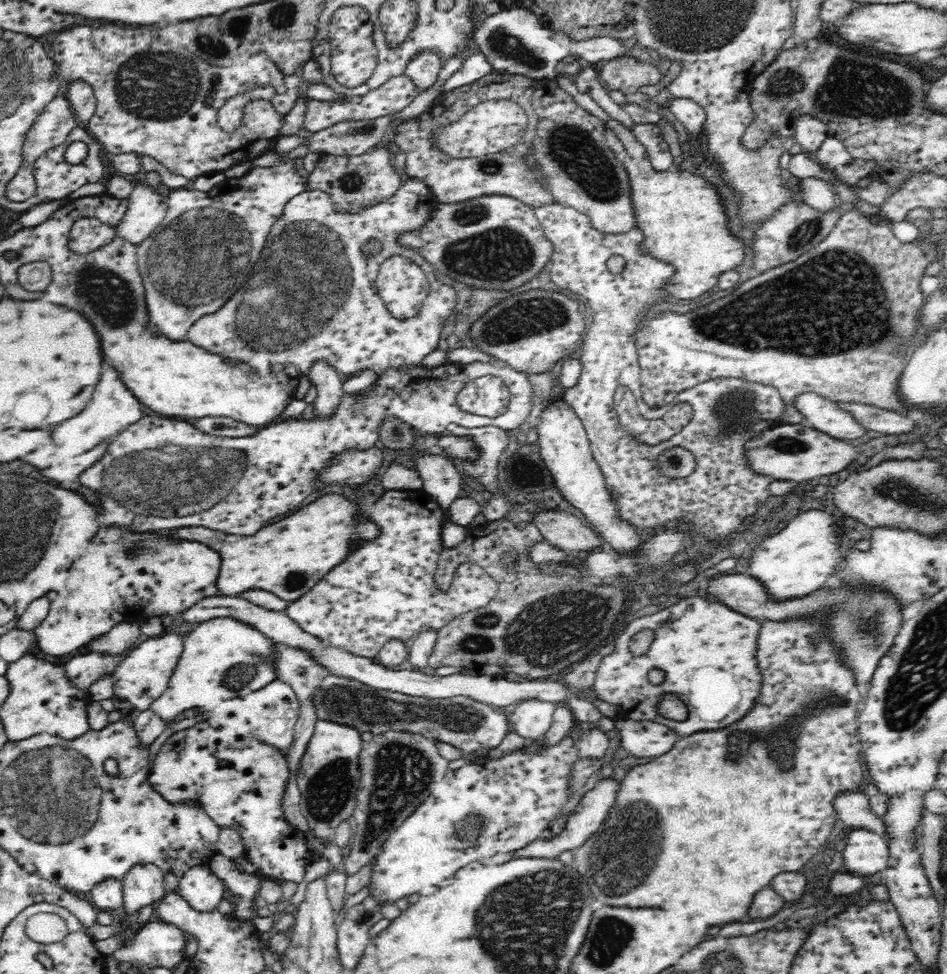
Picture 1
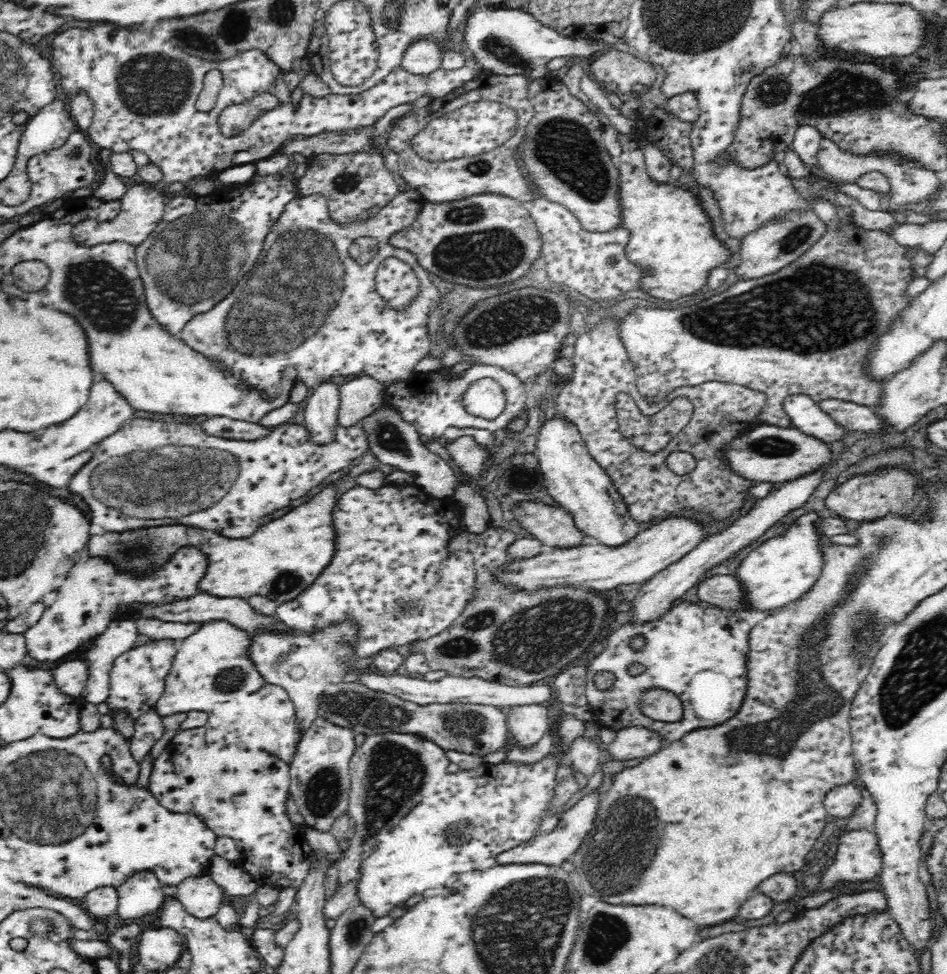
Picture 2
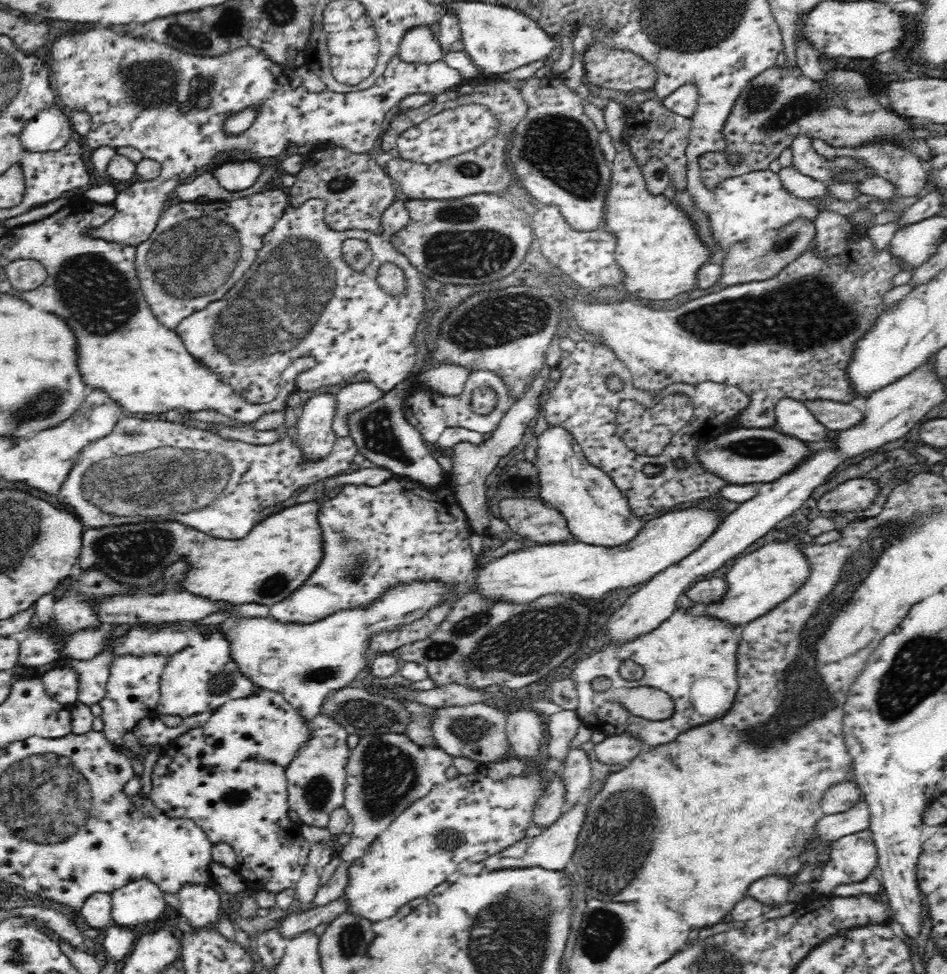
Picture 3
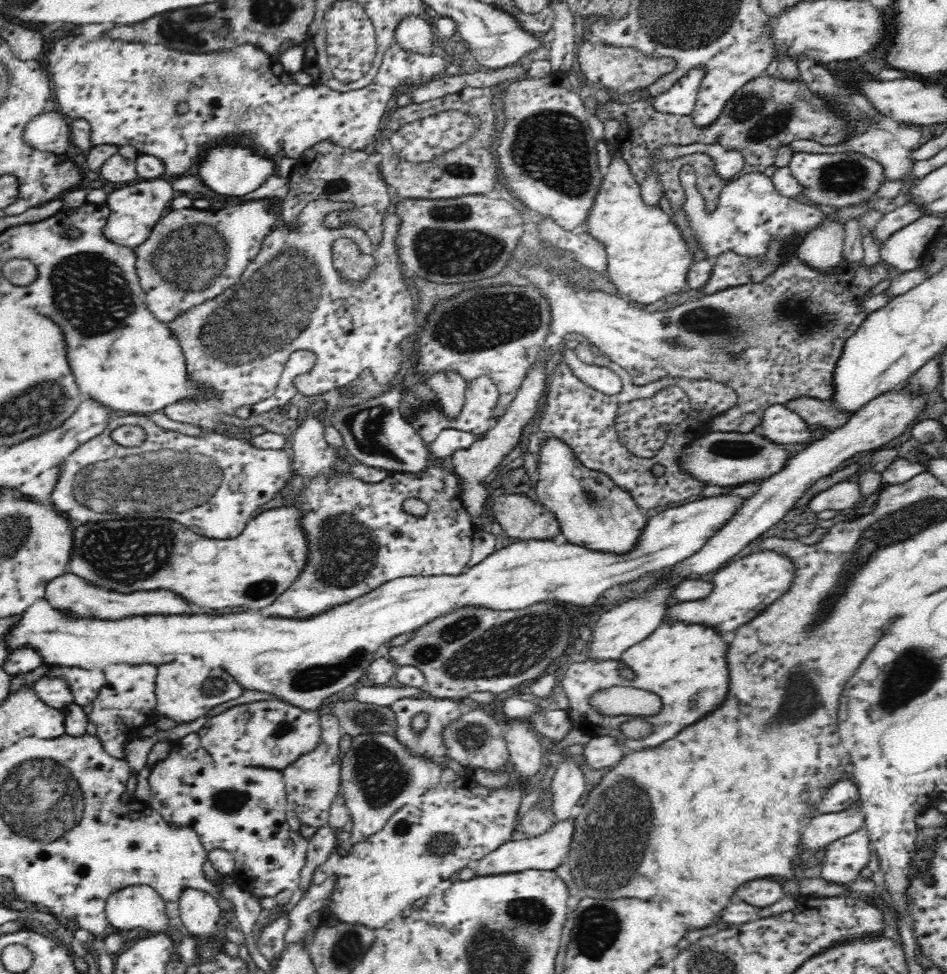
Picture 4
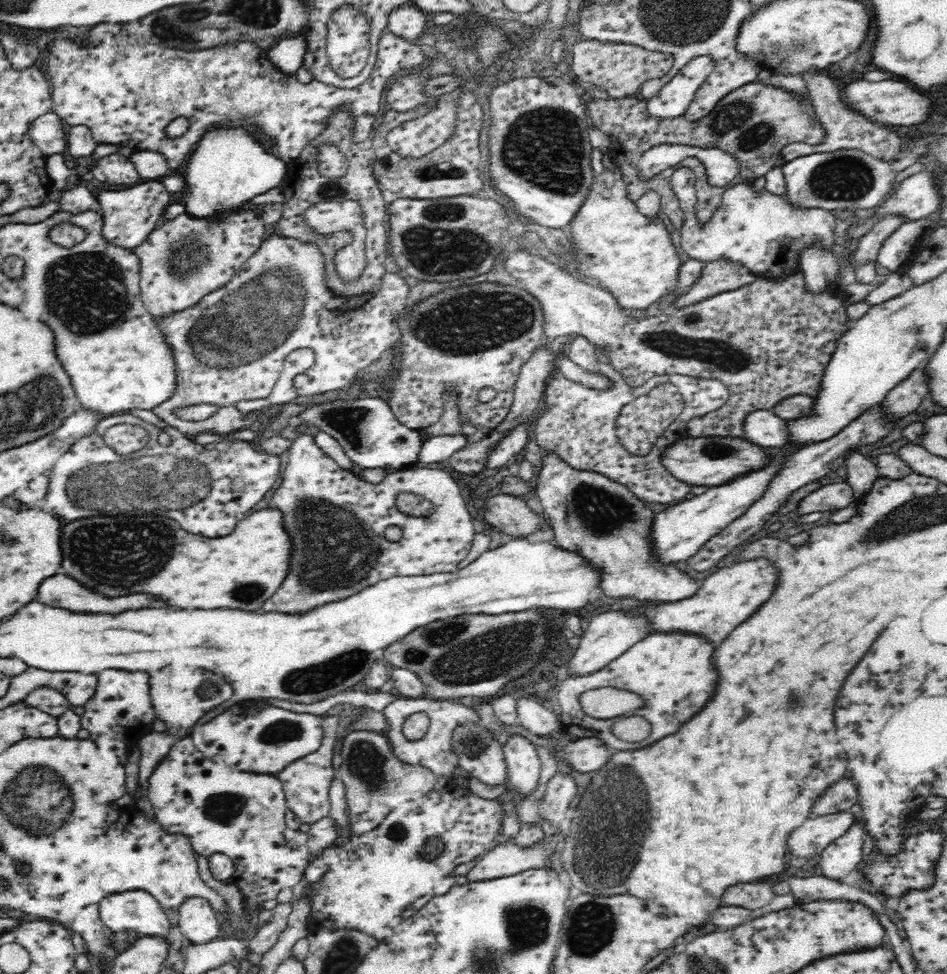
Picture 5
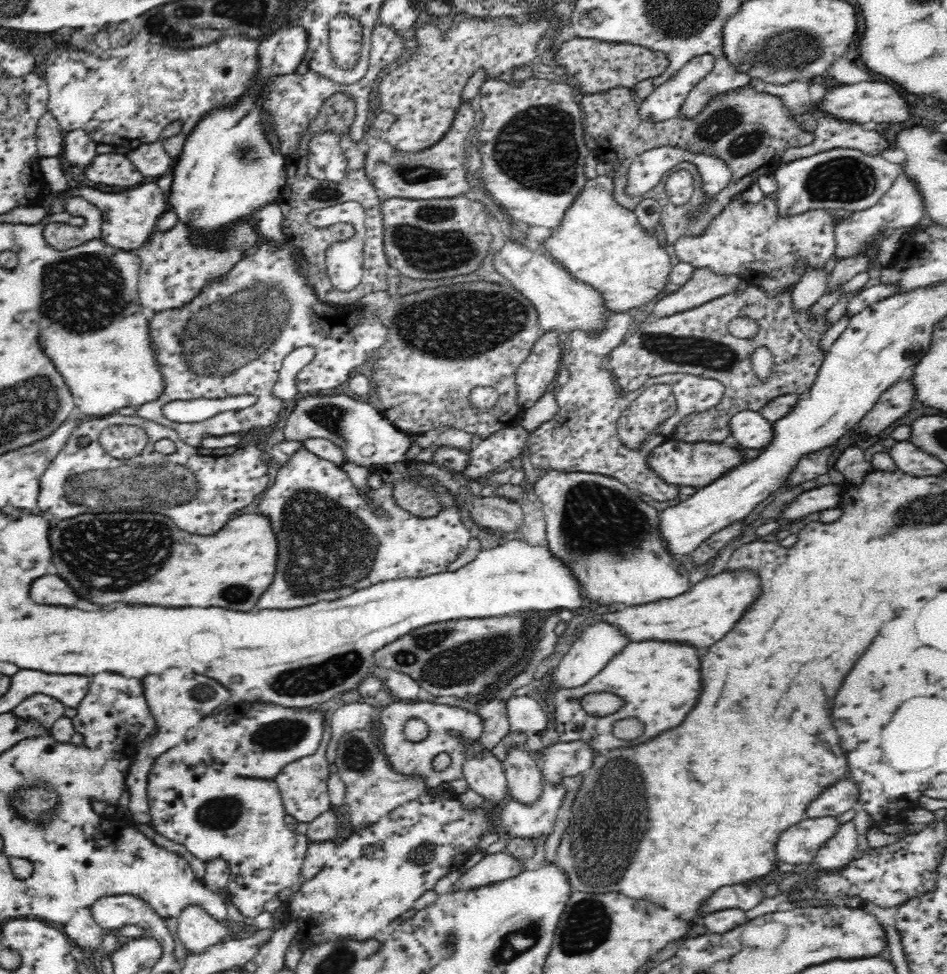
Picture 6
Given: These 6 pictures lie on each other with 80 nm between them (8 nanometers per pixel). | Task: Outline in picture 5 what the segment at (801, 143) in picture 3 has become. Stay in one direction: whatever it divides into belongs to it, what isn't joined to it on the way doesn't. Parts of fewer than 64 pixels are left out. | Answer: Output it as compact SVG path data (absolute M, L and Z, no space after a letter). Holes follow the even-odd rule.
M918 136L910 141L910 154L890 164L874 158L862 150L842 149L836 152L816 152L798 156L782 166L786 183L785 198L804 208L822 208L836 212L838 208L850 211L878 206L884 194L891 192L892 179L897 172L924 160L927 140Z

